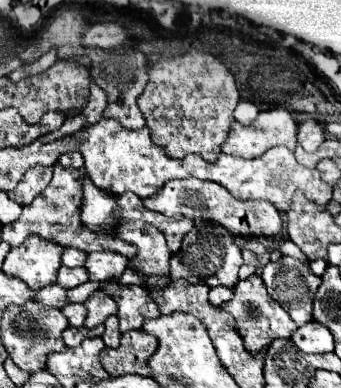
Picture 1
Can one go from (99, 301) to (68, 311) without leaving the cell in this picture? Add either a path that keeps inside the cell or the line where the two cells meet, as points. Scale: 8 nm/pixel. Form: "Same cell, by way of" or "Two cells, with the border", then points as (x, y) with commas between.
Two cells, with the border (84, 303), (87, 308), (87, 314), (84, 320), (84, 327)

